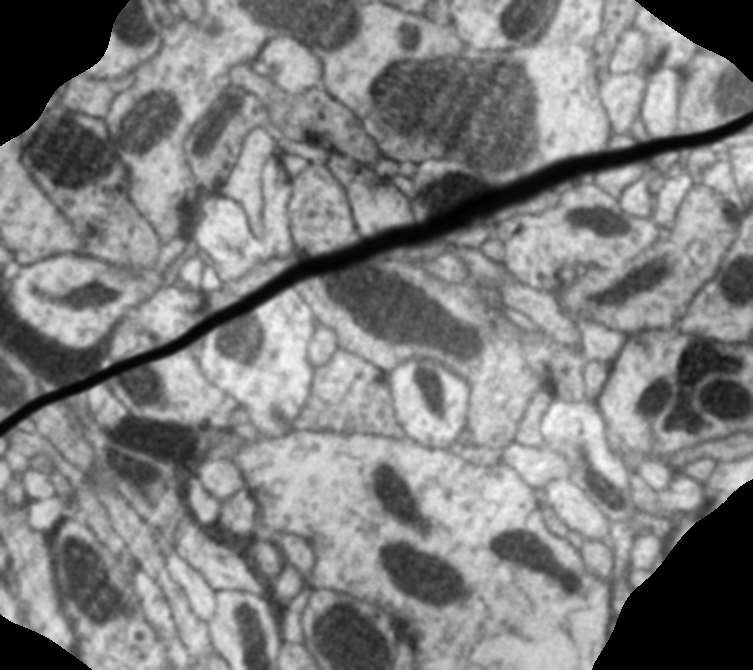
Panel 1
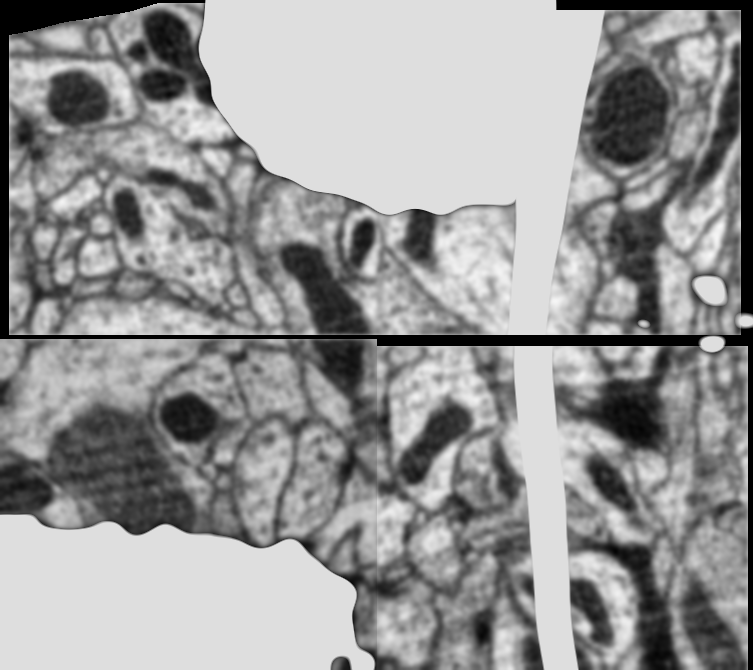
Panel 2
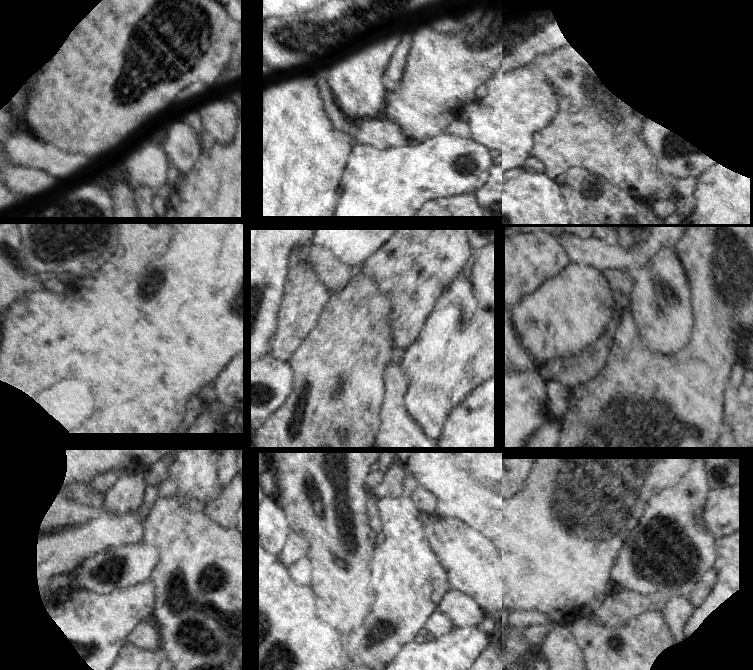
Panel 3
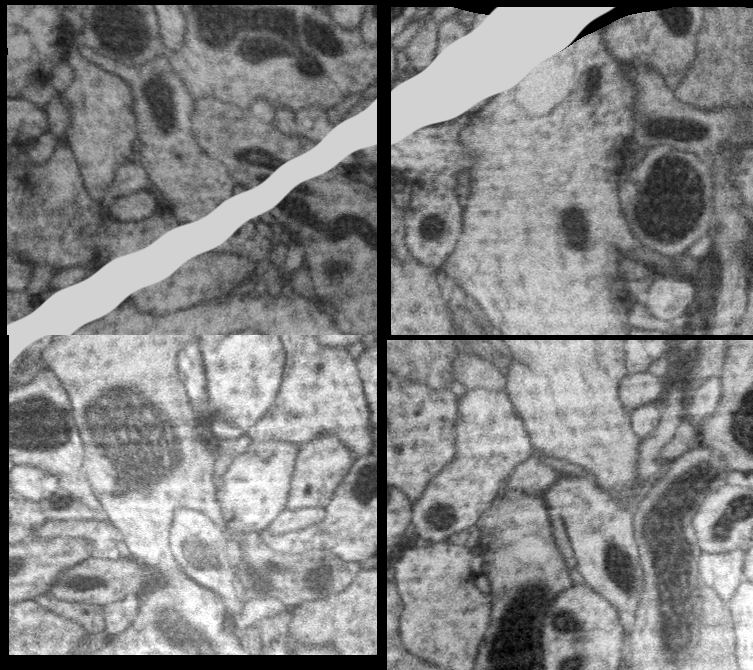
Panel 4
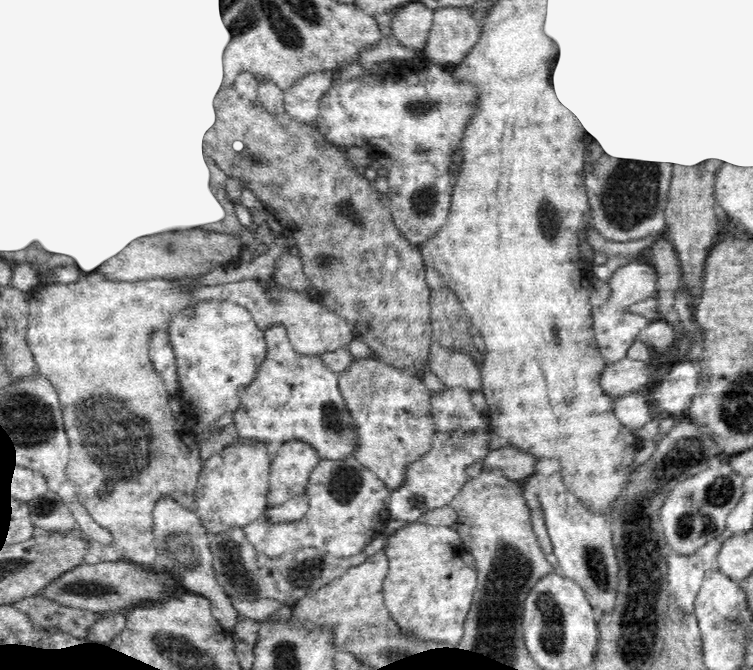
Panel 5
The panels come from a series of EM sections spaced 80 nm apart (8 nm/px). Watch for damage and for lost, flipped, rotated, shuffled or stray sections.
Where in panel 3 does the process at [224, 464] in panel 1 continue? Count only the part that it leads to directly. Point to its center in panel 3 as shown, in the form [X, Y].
[219, 120]

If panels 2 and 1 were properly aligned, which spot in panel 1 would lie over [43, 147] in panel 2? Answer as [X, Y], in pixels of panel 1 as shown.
[731, 217]

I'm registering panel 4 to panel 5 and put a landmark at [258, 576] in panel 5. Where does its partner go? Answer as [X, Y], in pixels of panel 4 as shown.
[269, 573]

